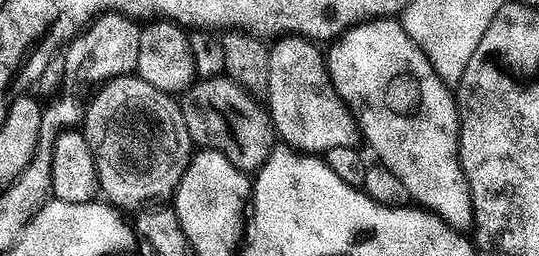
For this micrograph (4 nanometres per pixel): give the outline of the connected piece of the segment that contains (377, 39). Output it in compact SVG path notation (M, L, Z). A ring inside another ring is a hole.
M378 19L375 21L363 21L360 25L351 27L328 46L327 68L335 91L341 96L343 103L352 111L353 117L357 121L360 136L363 138L363 141L366 141L373 148L373 153L377 156L374 158L380 164L385 165L387 171L394 173L407 186L410 198L420 208L428 209L430 213L435 214L439 219L443 219L453 229L460 229L462 231L472 230L473 208L471 207L471 191L469 190L467 179L463 175L463 167L459 159L459 127L461 126L461 118L457 115L457 103L450 86L439 79L439 75L431 67L431 63L423 55L423 51L413 42L411 35L407 35L404 24L397 19Z

